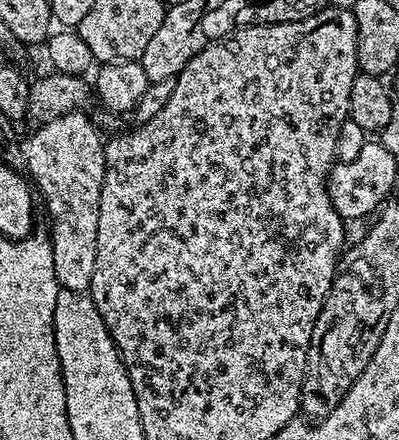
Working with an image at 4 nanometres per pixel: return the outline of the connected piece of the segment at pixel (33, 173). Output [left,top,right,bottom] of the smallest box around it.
[23,110,105,293]

